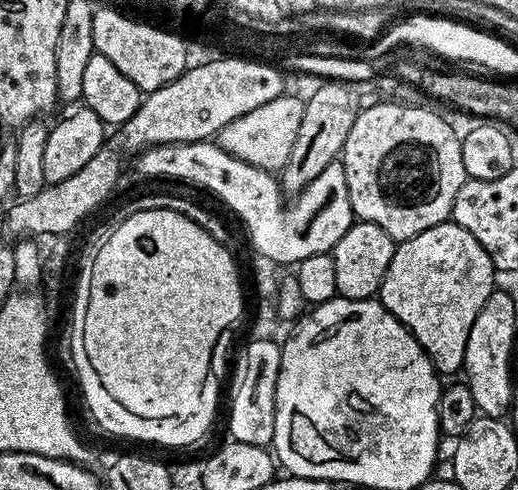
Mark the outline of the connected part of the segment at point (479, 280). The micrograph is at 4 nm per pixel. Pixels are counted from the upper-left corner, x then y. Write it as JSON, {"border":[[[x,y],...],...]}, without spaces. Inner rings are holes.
{"border":[[[446,222],[431,226],[431,230],[423,230],[423,234],[415,234],[415,238],[397,244],[391,266],[387,266],[387,274],[381,283],[379,299],[385,309],[417,339],[438,373],[460,373],[465,367],[471,326],[475,326],[479,310],[483,310],[487,298],[495,291],[493,276],[495,277],[495,269],[487,250],[483,250],[483,246],[479,246],[477,239],[467,234],[463,226]]]}

